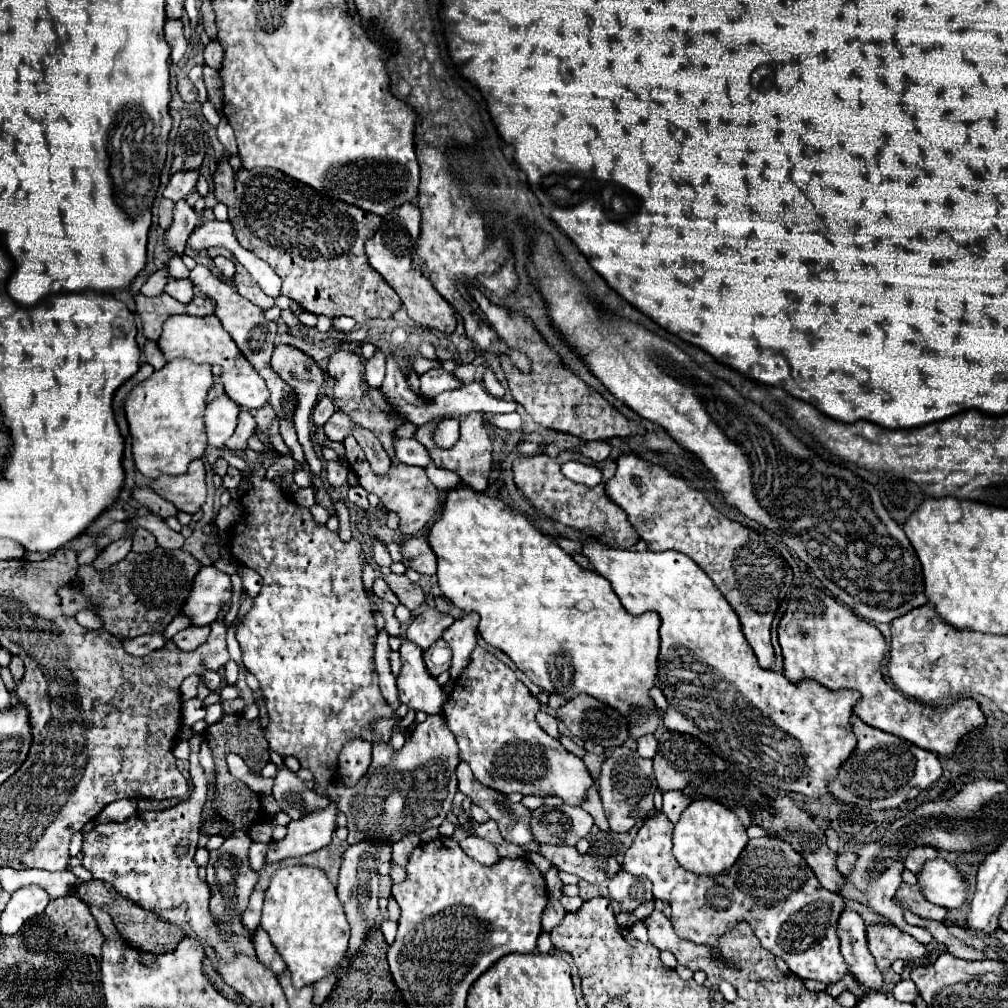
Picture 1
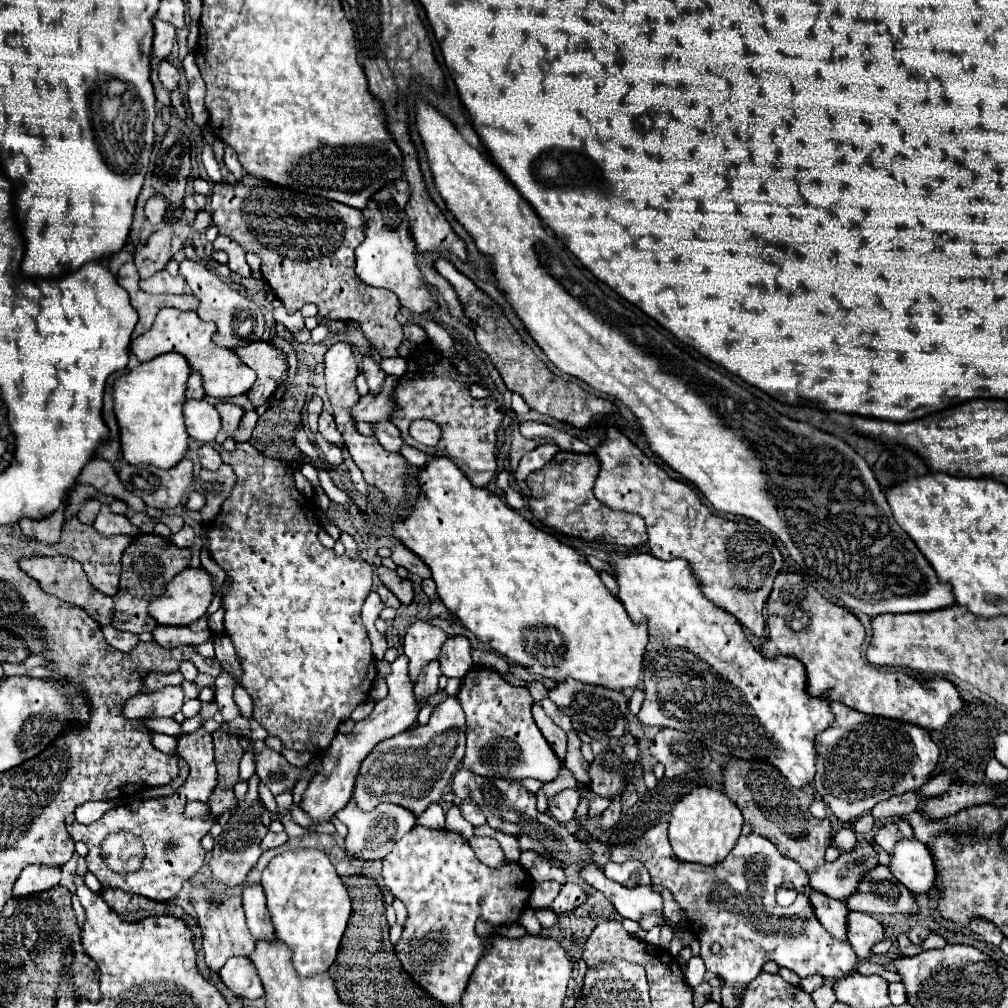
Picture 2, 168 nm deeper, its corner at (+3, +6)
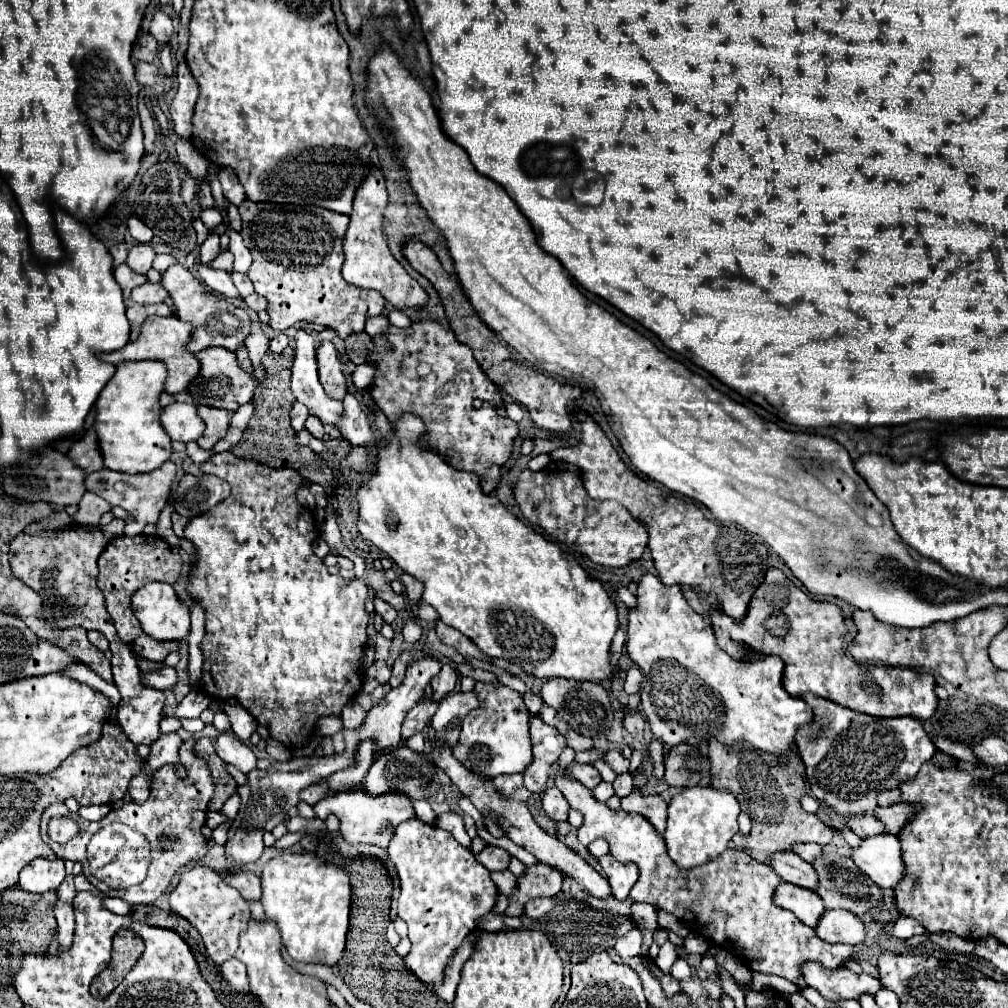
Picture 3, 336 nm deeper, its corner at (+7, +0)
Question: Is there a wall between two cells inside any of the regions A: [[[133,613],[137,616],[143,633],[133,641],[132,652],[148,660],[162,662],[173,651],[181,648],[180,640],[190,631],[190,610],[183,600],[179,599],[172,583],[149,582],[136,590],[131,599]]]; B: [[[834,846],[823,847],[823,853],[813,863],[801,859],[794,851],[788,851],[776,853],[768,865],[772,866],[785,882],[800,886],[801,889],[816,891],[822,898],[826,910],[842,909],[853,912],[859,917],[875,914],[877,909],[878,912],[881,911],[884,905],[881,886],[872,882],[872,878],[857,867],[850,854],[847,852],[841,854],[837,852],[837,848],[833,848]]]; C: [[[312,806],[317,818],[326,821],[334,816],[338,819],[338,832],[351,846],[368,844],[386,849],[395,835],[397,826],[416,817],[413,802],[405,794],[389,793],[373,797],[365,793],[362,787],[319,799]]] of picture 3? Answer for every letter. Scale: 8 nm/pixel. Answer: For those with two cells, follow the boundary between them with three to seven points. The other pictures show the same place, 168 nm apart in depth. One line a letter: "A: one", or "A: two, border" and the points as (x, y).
A: two, border (143, 633), (149, 633), (160, 640), (179, 640)
B: two, border (812, 863), (812, 867), (820, 881), (817, 890)
C: one

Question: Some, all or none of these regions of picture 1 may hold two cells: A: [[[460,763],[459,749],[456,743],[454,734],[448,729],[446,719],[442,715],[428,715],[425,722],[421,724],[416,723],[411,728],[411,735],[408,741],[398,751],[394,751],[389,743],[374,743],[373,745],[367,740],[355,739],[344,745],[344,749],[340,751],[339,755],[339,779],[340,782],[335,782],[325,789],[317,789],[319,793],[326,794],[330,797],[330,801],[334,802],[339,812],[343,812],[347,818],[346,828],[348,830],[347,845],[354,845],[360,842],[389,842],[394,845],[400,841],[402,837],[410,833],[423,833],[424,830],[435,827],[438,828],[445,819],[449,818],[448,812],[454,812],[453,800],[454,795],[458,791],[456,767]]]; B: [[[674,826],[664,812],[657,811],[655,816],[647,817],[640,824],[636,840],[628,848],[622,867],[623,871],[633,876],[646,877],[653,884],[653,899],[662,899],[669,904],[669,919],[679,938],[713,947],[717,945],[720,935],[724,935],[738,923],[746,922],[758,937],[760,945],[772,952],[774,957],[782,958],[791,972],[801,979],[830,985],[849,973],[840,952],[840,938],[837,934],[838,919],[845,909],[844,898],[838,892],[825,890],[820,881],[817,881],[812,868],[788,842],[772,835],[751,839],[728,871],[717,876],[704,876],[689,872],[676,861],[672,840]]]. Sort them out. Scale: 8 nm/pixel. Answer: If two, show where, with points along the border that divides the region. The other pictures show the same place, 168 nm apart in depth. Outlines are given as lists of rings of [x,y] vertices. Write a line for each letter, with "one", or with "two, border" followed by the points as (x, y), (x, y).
A: two, border (373, 745), (371, 761), (365, 774), (353, 786), (340, 782)
B: one

